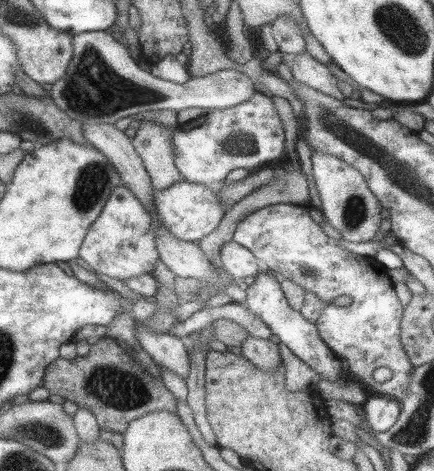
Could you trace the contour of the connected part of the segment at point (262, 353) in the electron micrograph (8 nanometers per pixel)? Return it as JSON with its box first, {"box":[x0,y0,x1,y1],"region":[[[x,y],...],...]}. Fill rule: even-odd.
{"box":[241,336,283,372],"region":[[[246,336],[241,343],[241,354],[264,371],[271,372],[283,363],[278,344],[268,339]]]}

